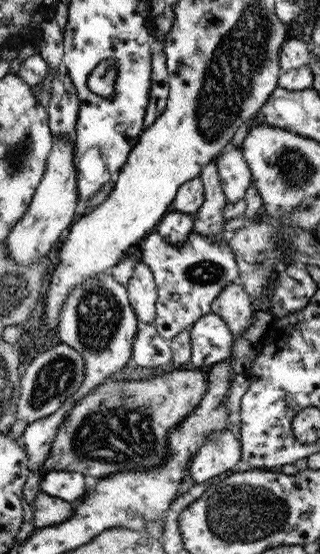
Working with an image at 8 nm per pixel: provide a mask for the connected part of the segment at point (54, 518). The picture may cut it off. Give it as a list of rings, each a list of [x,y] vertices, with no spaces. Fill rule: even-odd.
[[[39,490],[32,503],[32,513],[33,524],[37,528],[58,525],[66,521],[70,515],[74,515],[74,503],[58,497],[50,497]]]

